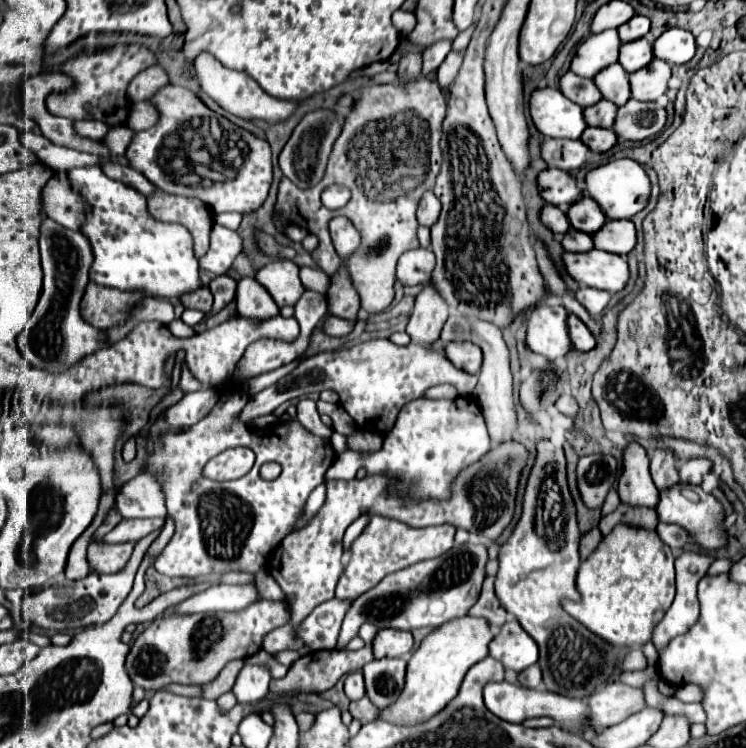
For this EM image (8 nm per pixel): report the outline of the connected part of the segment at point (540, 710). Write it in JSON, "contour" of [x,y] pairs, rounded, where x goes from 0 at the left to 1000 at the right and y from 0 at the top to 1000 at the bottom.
{"contour":[[[658,910],[650,916],[647,921],[647,934],[650,934],[650,945],[666,956],[674,964],[682,967],[701,967],[709,959],[723,959],[723,956],[736,956],[741,959],[747,967],[755,969],[755,975],[763,977],[779,977],[784,969],[784,959],[787,959],[787,943],[782,934],[765,934],[765,932],[755,932],[755,929],[744,929],[739,924],[731,921],[706,921],[698,916],[688,916],[682,910]]]}

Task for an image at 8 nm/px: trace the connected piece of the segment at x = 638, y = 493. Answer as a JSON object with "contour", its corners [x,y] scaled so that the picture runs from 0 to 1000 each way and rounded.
{"contour":[[[843,592],[838,600],[835,635],[830,640],[832,672],[846,678],[878,680],[883,672],[883,656],[870,635],[870,611],[854,592]]]}

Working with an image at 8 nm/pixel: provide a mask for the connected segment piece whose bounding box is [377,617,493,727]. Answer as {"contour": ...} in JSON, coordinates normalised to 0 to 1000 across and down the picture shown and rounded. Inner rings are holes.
{"contour":[[[618,825],[607,828],[602,833],[594,833],[588,841],[575,846],[562,868],[554,873],[554,878],[546,886],[546,902],[543,902],[543,918],[532,937],[527,937],[521,945],[508,951],[511,964],[548,972],[562,969],[586,956],[613,926],[618,918],[618,910],[629,892],[642,886],[655,876],[653,862],[661,854],[653,830],[634,828],[634,825]]]}

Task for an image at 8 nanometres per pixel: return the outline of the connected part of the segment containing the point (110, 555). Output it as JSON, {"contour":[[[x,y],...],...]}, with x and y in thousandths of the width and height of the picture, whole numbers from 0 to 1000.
{"contour":[[[122,723],[117,734],[117,747],[125,755],[130,766],[154,766],[168,758],[178,739],[181,726],[157,726],[157,729],[143,729],[133,723]]]}

